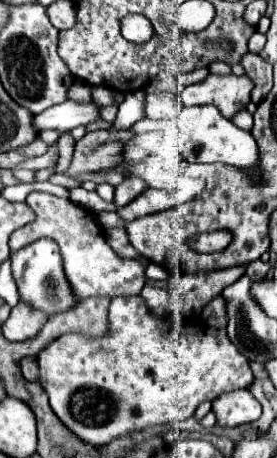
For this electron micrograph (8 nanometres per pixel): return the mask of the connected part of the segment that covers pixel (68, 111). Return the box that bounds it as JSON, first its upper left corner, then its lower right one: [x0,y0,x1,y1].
[34,99,102,131]

